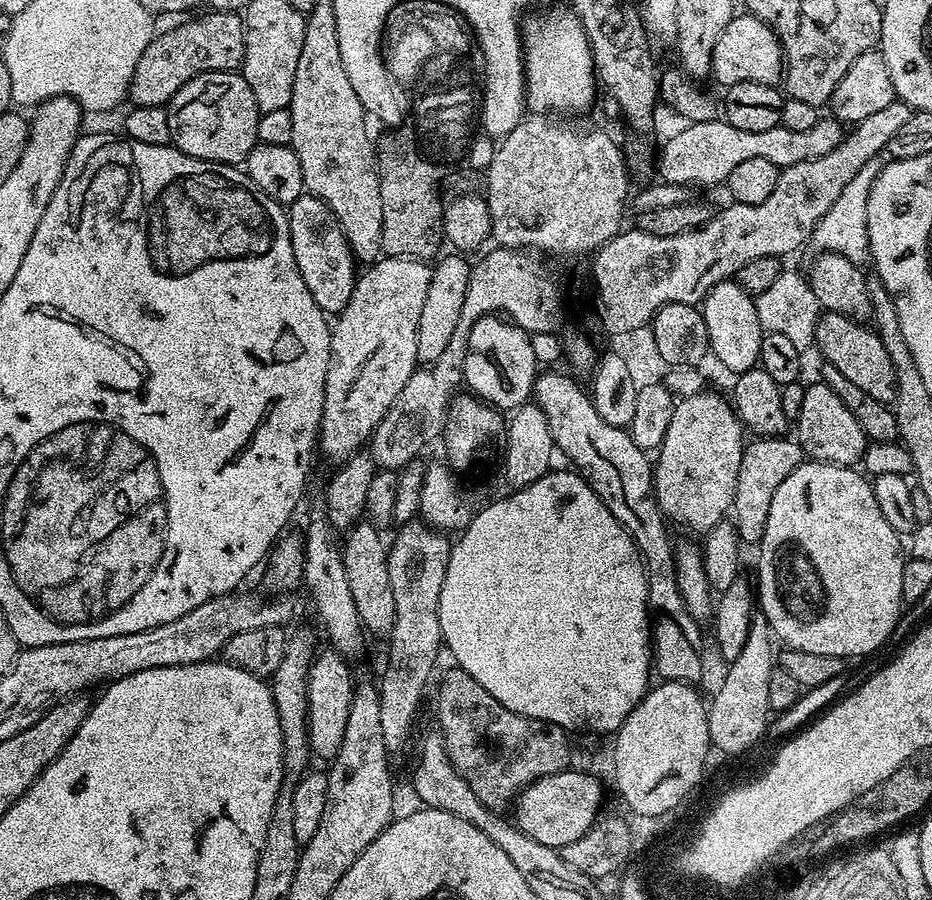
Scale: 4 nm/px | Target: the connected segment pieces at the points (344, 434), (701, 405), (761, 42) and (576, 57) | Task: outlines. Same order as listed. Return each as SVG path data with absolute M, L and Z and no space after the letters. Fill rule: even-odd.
M398 256L381 257L357 277L350 302L337 315L331 327L330 362L318 437L319 451L321 454L323 452L334 466L341 465L361 451L396 400L396 396L400 394L400 390L408 382L408 378L416 370L418 321L431 277L431 267L425 261L402 259Z
M702 390L693 396L676 400L666 438L654 456L654 495L661 514L665 521L697 534L709 532L718 521L731 513L734 486L738 486L738 466L742 463L746 443L746 429L736 415L735 408L725 397L723 400L718 393L708 391Z
M733 15L730 26L726 26L722 34L718 34L718 42L714 42L711 79L717 80L724 88L734 86L738 82L779 85L784 74L784 51L780 48L776 31L757 16L743 15Z
M561 6L525 23L524 95L529 109L544 114L547 108L588 108L596 100L596 67L588 49L586 30L571 8Z

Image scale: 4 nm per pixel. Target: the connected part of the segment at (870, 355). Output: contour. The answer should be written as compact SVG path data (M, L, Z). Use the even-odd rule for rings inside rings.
M824 312L817 322L815 347L820 348L826 363L834 366L834 370L838 370L842 378L854 382L858 390L870 394L870 398L878 398L878 402L886 405L891 405L895 401L896 375L890 362L890 354L886 354L886 346L882 344L879 332L867 323L852 320L842 314Z

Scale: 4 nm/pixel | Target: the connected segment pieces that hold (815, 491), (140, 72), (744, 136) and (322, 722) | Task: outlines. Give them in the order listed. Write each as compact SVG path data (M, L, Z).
M809 459L778 486L774 499L770 502L770 515L766 517L766 534L762 534L758 545L760 551L760 565L756 568L756 580L758 585L758 608L768 619L768 627L771 635L777 641L780 640L791 650L802 650L806 654L834 654L851 658L851 656L868 656L876 652L892 636L896 623L900 620L900 608L904 604L902 598L902 570L906 559L905 553L900 553L901 537L882 518L882 510L878 510L878 502L874 499L874 490L867 475L856 473L855 467L847 464L823 464L821 460Z
M208 10L197 20L188 20L177 28L153 35L150 46L138 58L128 100L135 106L164 106L198 74L234 72L244 62L244 17L240 12Z
M826 116L817 119L809 130L789 130L784 125L770 130L746 131L730 126L728 121L717 118L702 123L689 123L670 137L658 154L656 168L665 183L692 186L723 185L732 170L747 159L765 158L783 170L800 162L820 158L836 149L844 137L839 120Z
M333 650L317 651L308 671L308 746L313 757L330 762L342 750L346 724L350 719L354 679L349 661Z

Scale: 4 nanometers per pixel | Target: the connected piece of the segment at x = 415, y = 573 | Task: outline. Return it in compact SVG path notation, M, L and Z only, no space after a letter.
M419 519L399 525L398 531L400 533L390 540L388 549L388 573L390 590L394 590L396 625L386 637L388 661L384 664L384 673L378 679L382 742L386 742L386 750L390 754L396 754L407 746L424 687L436 668L436 659L442 653L440 595L452 553L452 544L444 537L447 535Z

